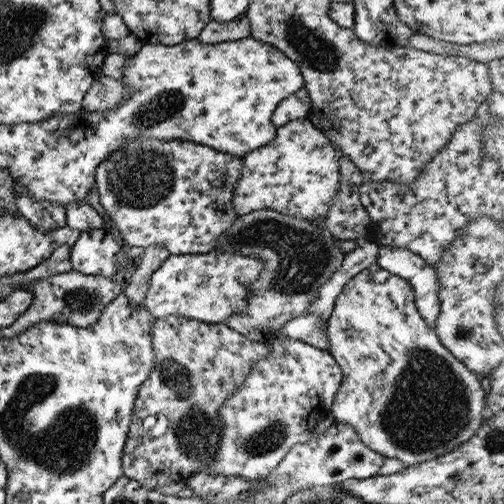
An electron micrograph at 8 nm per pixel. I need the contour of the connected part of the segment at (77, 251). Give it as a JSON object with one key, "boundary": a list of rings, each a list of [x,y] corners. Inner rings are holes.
{"boundary":[[[106,228],[82,231],[78,239],[71,245],[70,260],[73,271],[82,273],[84,276],[102,276],[102,278],[111,278],[124,267],[126,261],[131,262],[126,248]]]}

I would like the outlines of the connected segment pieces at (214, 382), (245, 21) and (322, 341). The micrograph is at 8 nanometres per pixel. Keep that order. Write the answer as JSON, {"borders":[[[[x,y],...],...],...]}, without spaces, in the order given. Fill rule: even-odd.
{"borders":[[[[180,315],[155,320],[150,330],[150,342],[155,354],[155,368],[140,385],[123,450],[122,466],[124,475],[138,480],[144,488],[158,491],[170,482],[187,480],[201,473],[214,460],[223,432],[220,409],[224,401],[243,385],[253,364],[264,360],[271,348],[265,342],[250,341],[224,323],[206,323]]],[[[246,11],[226,22],[212,21],[202,29],[197,36],[200,42],[218,44],[233,40],[240,40],[251,36],[249,18]]],[[[304,314],[289,320],[280,332],[282,332],[282,337],[298,339],[310,346],[329,351],[327,322],[323,325],[316,315]]]]}

